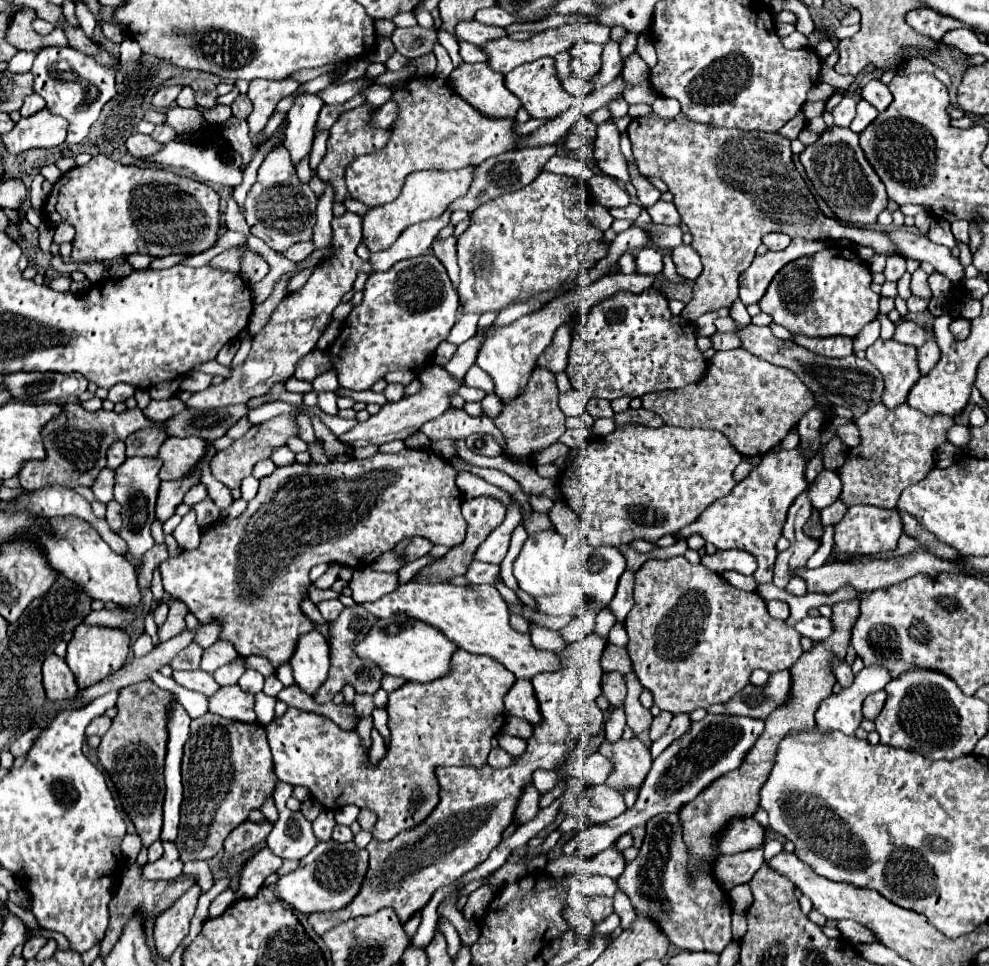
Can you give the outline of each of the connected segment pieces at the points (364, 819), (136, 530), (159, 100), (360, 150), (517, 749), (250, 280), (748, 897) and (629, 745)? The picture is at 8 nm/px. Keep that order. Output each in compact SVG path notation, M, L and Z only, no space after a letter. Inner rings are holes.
M363 809L363 811L359 813L359 819L357 819L357 821L361 823L361 829L371 831L371 829L375 827L375 823L377 823L377 815L375 815L375 813L371 813L369 809L367 809L367 811Z
M127 457L117 469L115 469L115 501L121 505L121 517L123 517L123 527L119 535L127 541L129 545L129 555L127 561L131 561L135 567L139 567L141 555L153 547L153 537L151 537L151 523L155 521L155 499L157 499L157 489L159 489L159 469L161 469L161 459L157 457Z
M181 85L165 87L165 89L161 89L161 91L155 93L155 97L151 99L151 105L153 105L155 109L167 109L167 107L171 107L171 105L175 103L179 91L181 91Z
M365 103L357 109L345 111L329 130L327 153L321 159L321 163L317 165L317 175L321 181L325 181L333 187L333 201L335 203L345 203L347 199L353 199L351 193L347 191L347 185L345 185L345 167L359 155L367 155L367 153L375 153L377 149L383 149L387 145L387 141L391 139L391 135L389 135L391 129L379 129L379 127L369 123L371 117L375 115L375 111L377 111L377 107L373 107L369 103Z
M499 731L499 733L497 733L497 743L499 743L499 747L503 747L511 757L521 755L521 753L525 751L525 745L527 745L525 739L513 737L513 735L505 733L505 731Z
M241 245L241 279L247 285L255 285L259 283L267 273L269 273L269 265L255 253L249 251L247 245Z
M737 885L737 887L729 893L729 899L731 899L733 911L745 913L745 911L749 909L749 905L753 903L753 895L751 895L749 885Z
M635 737L629 741L619 739L617 743L605 741L599 747L599 753L609 757L613 761L613 765L617 765L617 769L613 771L613 777L609 777L605 785L609 785L617 791L641 789L641 785L651 769L651 753L639 739L635 739Z

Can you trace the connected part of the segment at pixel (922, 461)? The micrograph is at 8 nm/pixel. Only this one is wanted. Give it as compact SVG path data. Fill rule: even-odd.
M885 405L869 407L859 419L855 419L861 431L861 445L849 449L845 465L839 469L843 481L841 499L851 505L875 505L883 509L895 509L901 491L907 485L921 481L933 469L933 449L945 443L945 433L955 425L951 417L937 415L925 417L909 405L899 405L889 411Z

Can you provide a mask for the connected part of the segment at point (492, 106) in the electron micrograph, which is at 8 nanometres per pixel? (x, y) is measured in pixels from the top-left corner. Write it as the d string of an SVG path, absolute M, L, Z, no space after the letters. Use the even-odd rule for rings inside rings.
M462 63L453 69L451 85L473 109L491 119L515 119L521 107L521 101L505 87L503 75L493 73L488 63Z

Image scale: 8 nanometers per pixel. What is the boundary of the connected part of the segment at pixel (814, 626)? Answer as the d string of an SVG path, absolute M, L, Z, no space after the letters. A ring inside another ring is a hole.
M803 617L799 623L797 623L797 631L801 633L801 635L805 635L805 637L809 637L811 641L821 641L821 639L825 639L825 637L829 637L829 633L831 633L831 621L829 619L825 619L825 617Z

